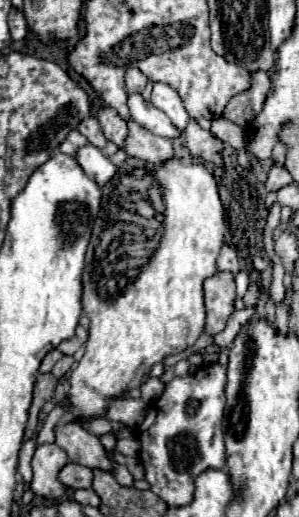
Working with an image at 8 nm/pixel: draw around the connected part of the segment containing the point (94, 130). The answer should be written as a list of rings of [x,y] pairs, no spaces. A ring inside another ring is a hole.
[[[88,116],[86,120],[82,120],[80,126],[78,126],[78,132],[84,134],[90,144],[94,144],[98,148],[104,148],[106,146],[106,138],[104,138],[104,134],[100,130],[100,122],[98,122],[96,116]]]

